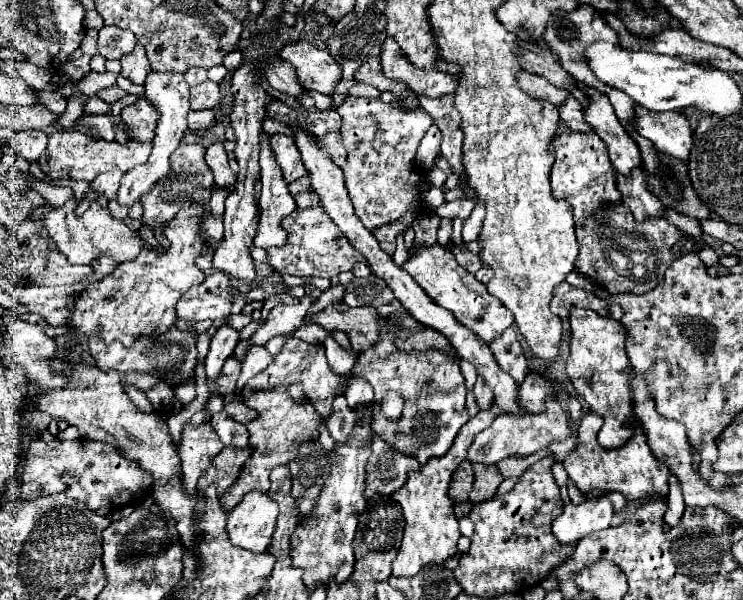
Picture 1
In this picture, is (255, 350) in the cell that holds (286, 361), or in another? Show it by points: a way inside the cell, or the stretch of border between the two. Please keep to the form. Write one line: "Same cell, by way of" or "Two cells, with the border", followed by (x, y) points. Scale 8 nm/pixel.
Two cells, with the border (242, 396), (246, 383), (252, 377), (258, 375), (258, 373), (265, 371), (274, 360), (274, 357)

